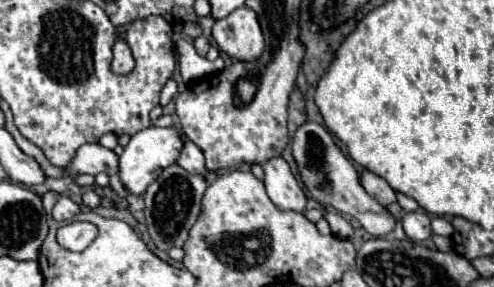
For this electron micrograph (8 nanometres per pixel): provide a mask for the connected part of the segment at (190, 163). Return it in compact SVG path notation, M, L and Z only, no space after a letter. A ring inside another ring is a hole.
M183 135L183 141L185 141L185 147L183 147L183 151L181 151L179 165L181 165L185 171L189 171L189 173L201 175L201 177L207 179L209 171L207 171L207 167L205 167L205 157L203 157L203 153L201 153L199 147L195 147L195 143L191 143L185 135Z

